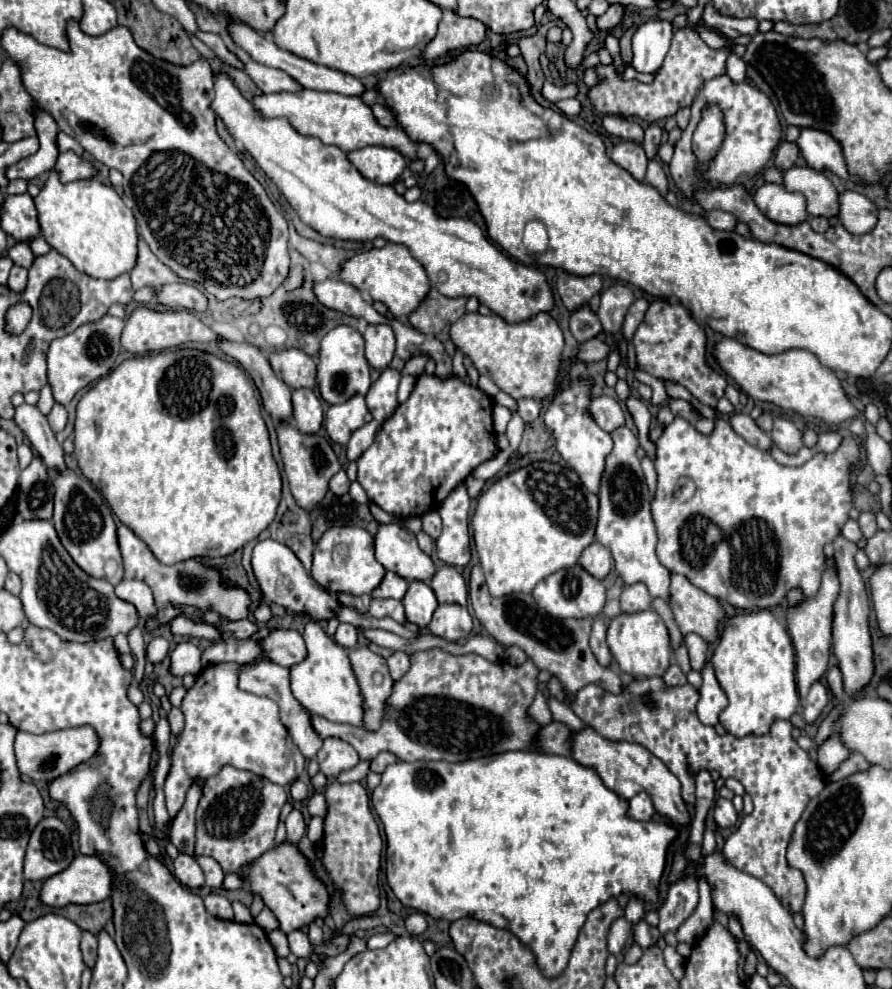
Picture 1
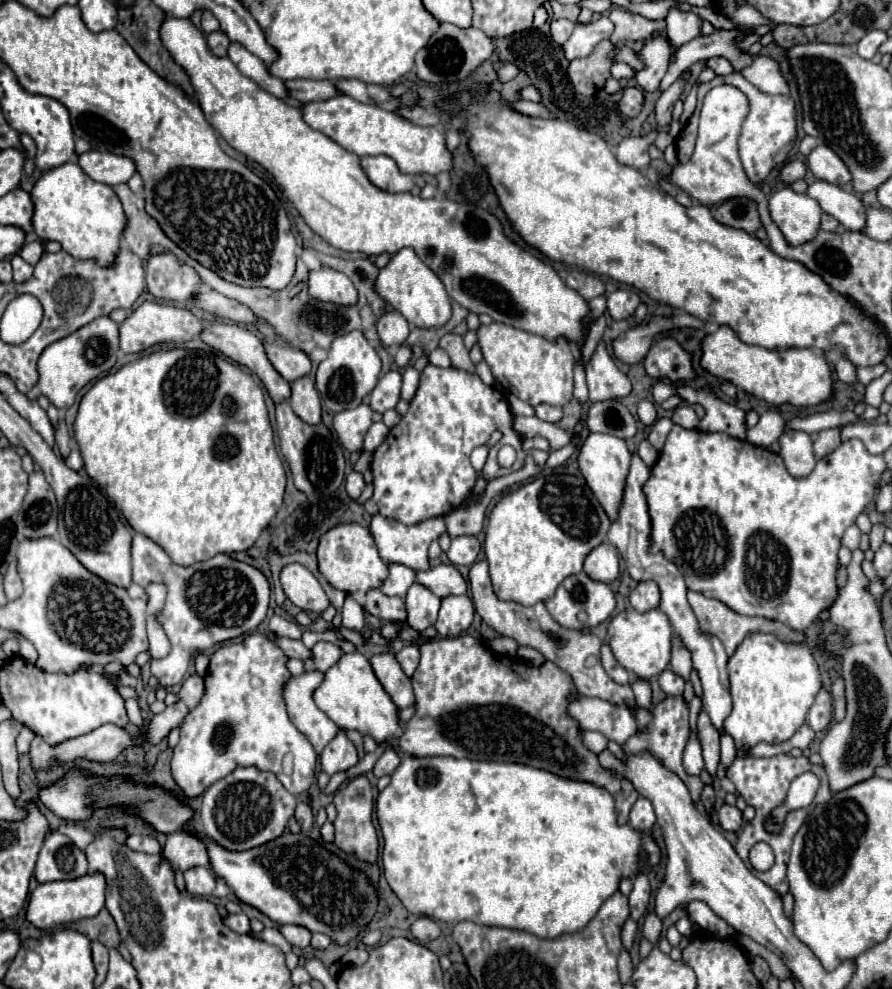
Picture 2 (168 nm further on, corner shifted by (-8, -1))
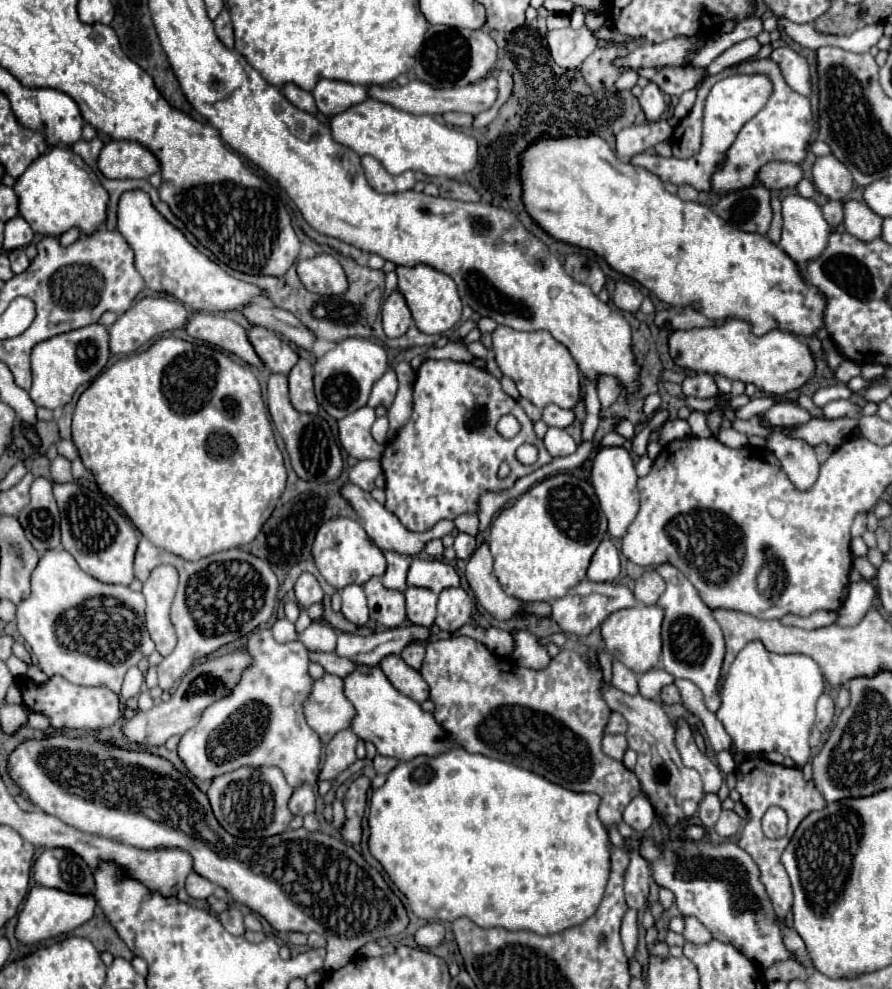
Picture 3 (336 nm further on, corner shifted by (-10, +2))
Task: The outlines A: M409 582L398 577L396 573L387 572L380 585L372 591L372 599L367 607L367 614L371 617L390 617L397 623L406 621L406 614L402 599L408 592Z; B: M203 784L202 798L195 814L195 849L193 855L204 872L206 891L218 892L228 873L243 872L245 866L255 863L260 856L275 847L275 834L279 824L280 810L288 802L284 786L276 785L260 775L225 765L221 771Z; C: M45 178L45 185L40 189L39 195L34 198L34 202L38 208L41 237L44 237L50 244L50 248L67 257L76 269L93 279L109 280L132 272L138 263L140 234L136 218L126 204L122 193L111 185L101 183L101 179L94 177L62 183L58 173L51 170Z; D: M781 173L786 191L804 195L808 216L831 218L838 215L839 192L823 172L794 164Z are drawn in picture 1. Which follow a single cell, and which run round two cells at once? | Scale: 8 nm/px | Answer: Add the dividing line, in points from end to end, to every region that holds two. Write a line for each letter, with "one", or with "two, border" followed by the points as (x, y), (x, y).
A: two, border (372, 598), (390, 597), (400, 600)
B: two, border (195, 857), (200, 855), (210, 856), (219, 865), (224, 874)
C: one
D: one

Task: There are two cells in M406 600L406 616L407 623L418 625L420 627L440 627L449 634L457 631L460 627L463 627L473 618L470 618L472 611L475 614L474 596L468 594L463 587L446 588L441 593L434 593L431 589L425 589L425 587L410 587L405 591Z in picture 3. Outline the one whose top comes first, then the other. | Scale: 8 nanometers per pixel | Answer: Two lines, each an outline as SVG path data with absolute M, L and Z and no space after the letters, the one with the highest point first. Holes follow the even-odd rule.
M410 587L405 591L407 623L432 629L437 617L439 594L425 587Z
M463 587L446 588L439 593L437 603L437 617L434 627L440 627L449 634L463 627L473 618L470 618L472 611L475 614L474 596L468 594Z

